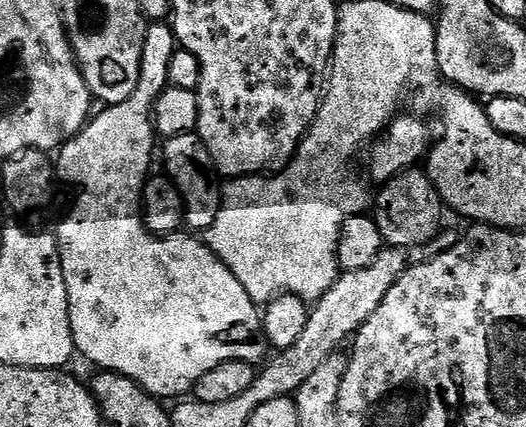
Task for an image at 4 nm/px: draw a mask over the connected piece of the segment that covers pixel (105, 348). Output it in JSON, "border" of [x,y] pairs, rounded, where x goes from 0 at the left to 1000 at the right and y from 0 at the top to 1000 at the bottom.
{"border":[[[281,59],[276,75],[276,112],[268,126],[268,178],[260,187],[260,215],[253,215],[253,225],[245,225],[245,234],[238,234],[230,244],[203,248],[196,253],[190,267],[186,260],[148,314],[141,314],[127,330],[108,361],[110,424],[114,429],[129,426],[131,433],[144,436],[150,443],[150,466],[144,468],[143,485],[129,496],[127,513],[114,525],[112,539],[108,536],[116,628],[124,646],[124,674],[127,677],[127,700],[131,703],[131,759],[139,778],[143,817],[152,831],[160,829],[177,855],[188,857],[181,862],[196,871],[238,881],[245,890],[253,890],[268,909],[283,916],[293,932],[304,937],[319,937],[317,932],[340,937],[350,927],[361,925],[371,911],[375,890],[382,890],[382,881],[390,881],[390,871],[397,871],[397,862],[413,862],[413,852],[428,852],[430,848],[492,852],[511,829],[508,789],[500,775],[494,719],[477,700],[473,684],[466,684],[466,674],[458,674],[458,656],[451,656],[451,646],[443,646],[443,637],[435,637],[432,621],[401,588],[401,578],[394,574],[392,564],[378,560],[376,567],[371,560],[376,555],[365,553],[356,543],[335,543],[316,553],[289,548],[272,520],[272,496],[268,489],[272,433],[278,431],[283,410],[289,405],[287,358],[293,351],[297,358],[298,351],[298,333],[295,342],[298,307],[291,283],[291,260],[295,255],[295,239],[306,225],[306,215],[316,211],[321,199],[321,145],[329,141],[335,115],[333,73],[325,68],[323,59]]]}

